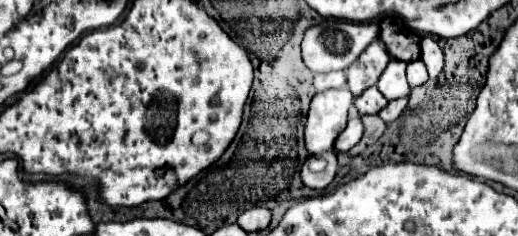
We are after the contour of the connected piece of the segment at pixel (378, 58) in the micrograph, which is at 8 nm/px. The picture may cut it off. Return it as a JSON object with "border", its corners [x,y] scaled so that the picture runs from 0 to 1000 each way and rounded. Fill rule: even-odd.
{"border":[[[722,174],[722,191],[707,199],[707,225],[699,225],[699,242],[691,242],[691,258],[683,258],[676,292],[668,292],[672,377],[683,394],[683,411],[695,403],[703,377],[726,360],[749,258],[753,258],[753,233],[737,191],[737,174],[734,182]]]}

